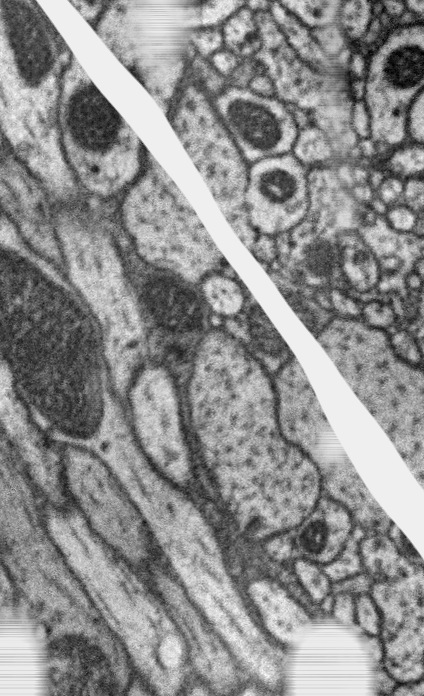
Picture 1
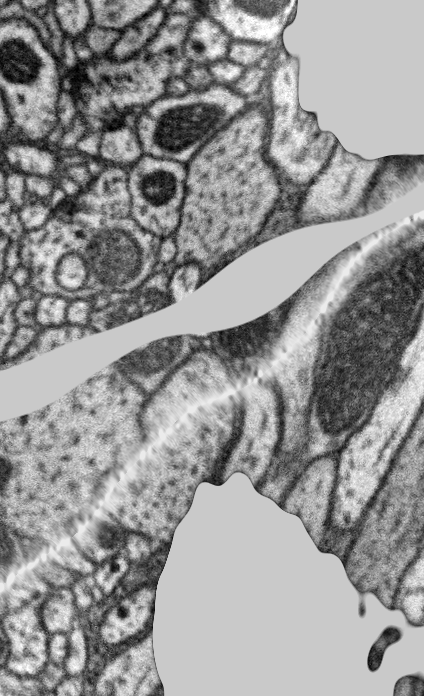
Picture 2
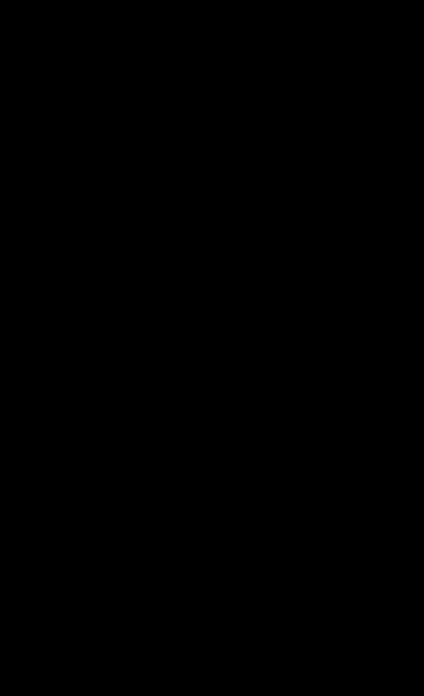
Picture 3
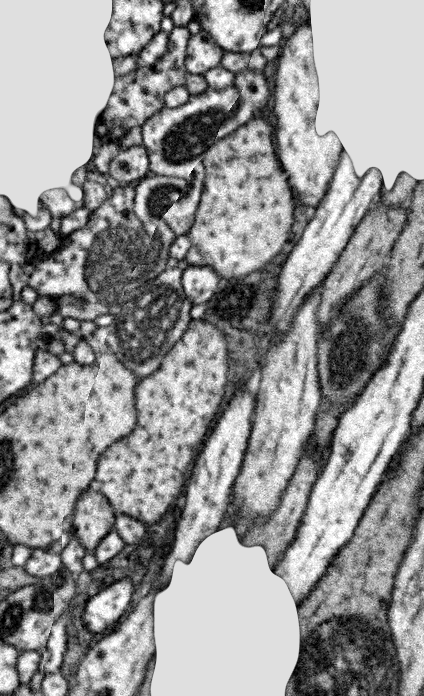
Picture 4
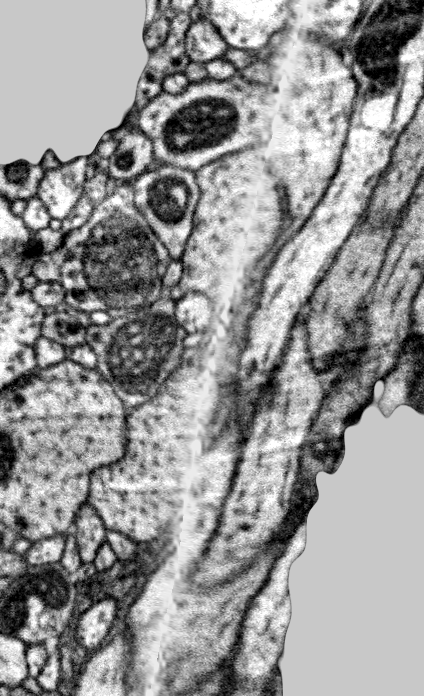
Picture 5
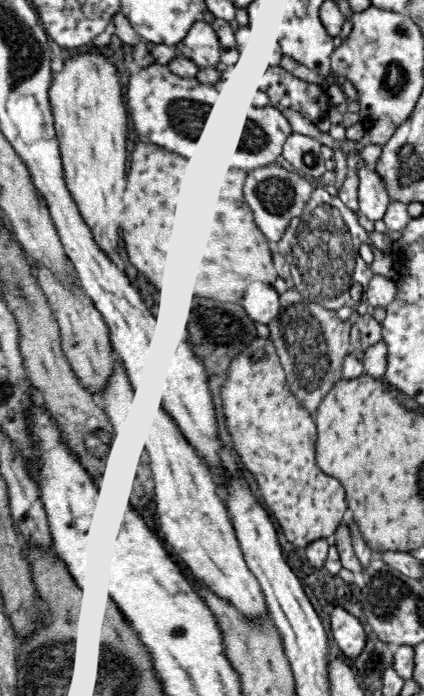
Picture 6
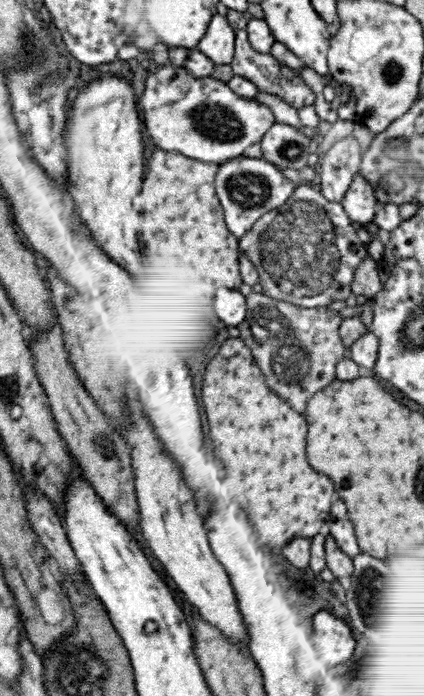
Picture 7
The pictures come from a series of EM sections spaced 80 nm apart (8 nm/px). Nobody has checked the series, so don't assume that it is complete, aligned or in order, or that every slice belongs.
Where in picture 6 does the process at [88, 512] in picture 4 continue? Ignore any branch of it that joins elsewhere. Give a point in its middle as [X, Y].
[341, 540]

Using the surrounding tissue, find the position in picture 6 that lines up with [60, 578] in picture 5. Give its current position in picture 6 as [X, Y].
[377, 583]

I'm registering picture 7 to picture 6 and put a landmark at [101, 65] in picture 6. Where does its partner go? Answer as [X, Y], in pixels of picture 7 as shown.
[123, 75]

